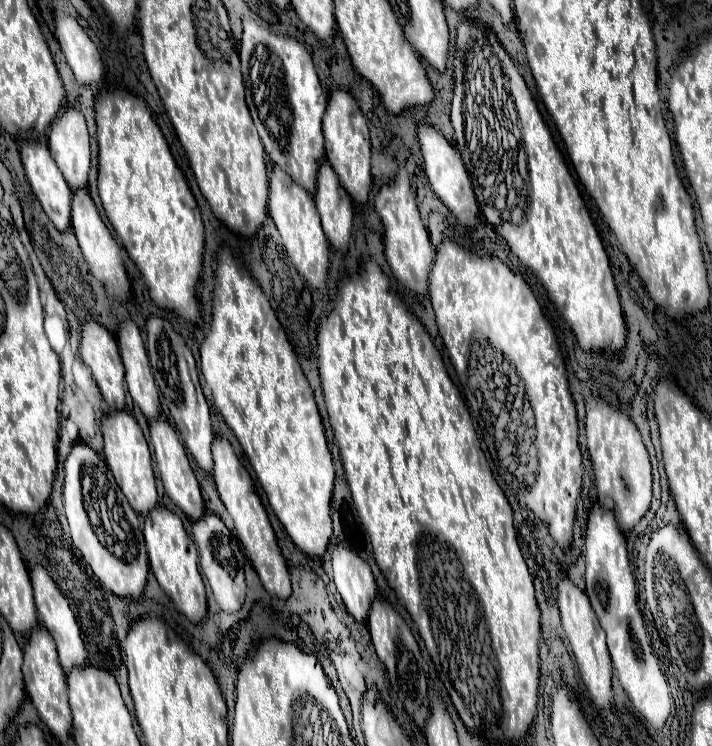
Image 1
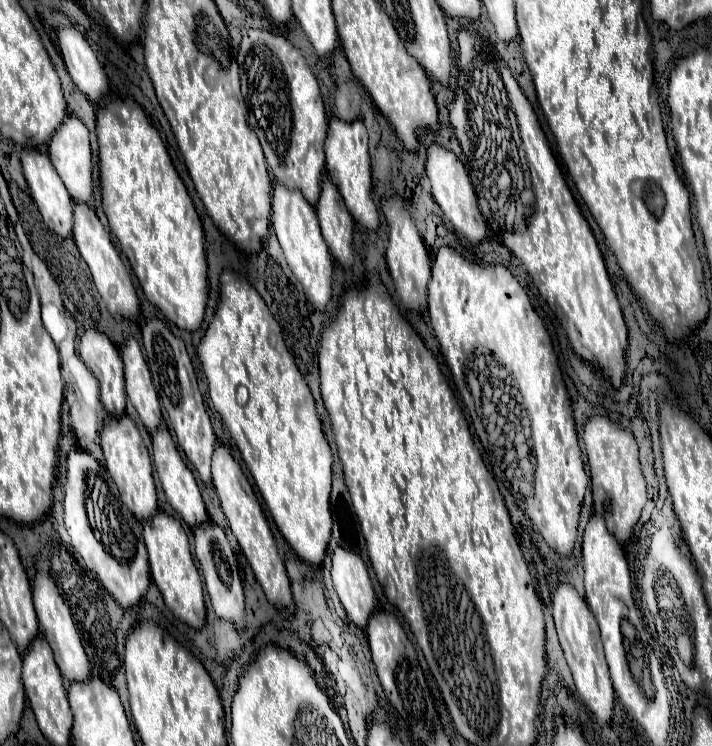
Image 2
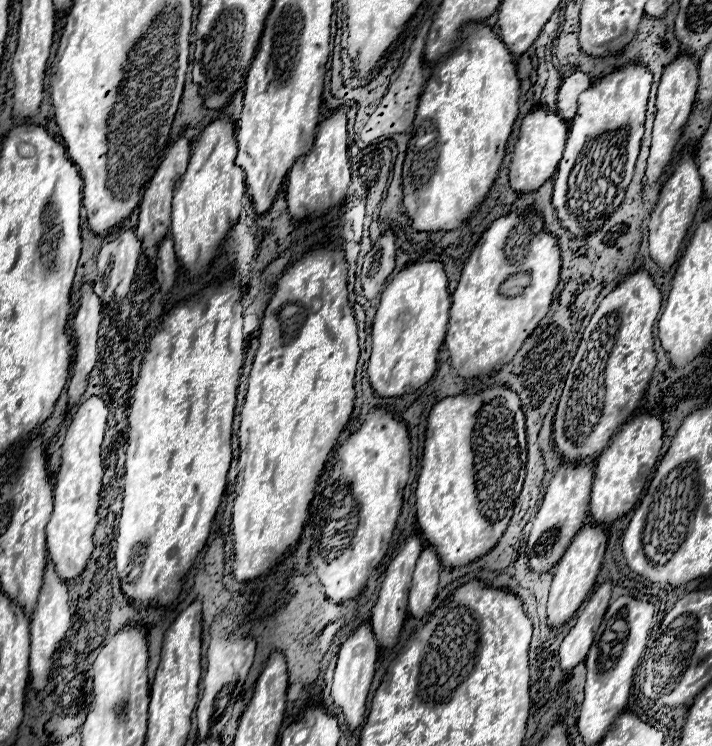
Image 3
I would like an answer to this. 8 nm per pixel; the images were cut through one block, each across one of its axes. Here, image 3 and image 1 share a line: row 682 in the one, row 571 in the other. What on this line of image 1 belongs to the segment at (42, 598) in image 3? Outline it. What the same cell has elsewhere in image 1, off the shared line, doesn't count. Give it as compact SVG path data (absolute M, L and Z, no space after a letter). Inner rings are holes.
M36 564L30 570L30 580L32 580L32 586L34 586L34 602L36 602L38 618L40 618L42 626L56 640L56 650L58 650L58 658L60 658L60 664L62 664L64 672L70 672L74 666L84 666L86 660L88 660L88 652L86 652L82 636L80 636L80 626L76 622L76 614L72 612L68 600L62 596L62 592L54 584L54 580L48 576L48 572L40 564Z

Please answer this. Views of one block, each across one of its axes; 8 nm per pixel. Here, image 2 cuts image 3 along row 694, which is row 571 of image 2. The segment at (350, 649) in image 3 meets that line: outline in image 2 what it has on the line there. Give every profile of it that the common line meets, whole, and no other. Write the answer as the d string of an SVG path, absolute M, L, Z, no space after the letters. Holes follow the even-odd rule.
M336 548L332 554L332 580L348 618L364 630L376 608L374 588L364 560L350 550Z

